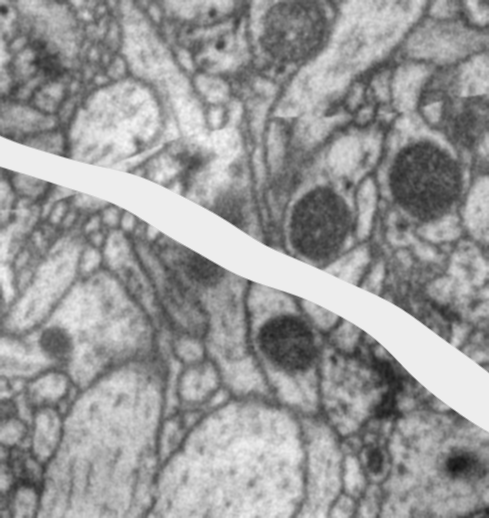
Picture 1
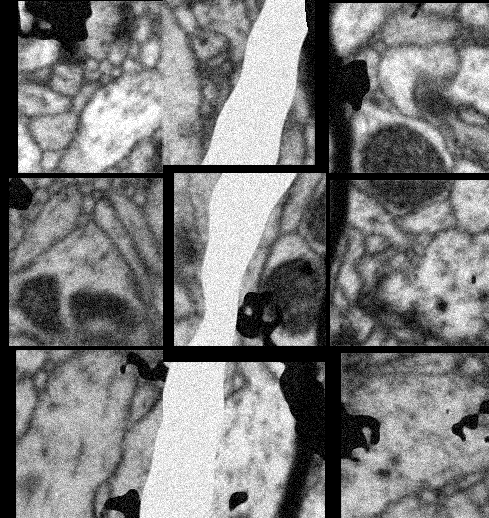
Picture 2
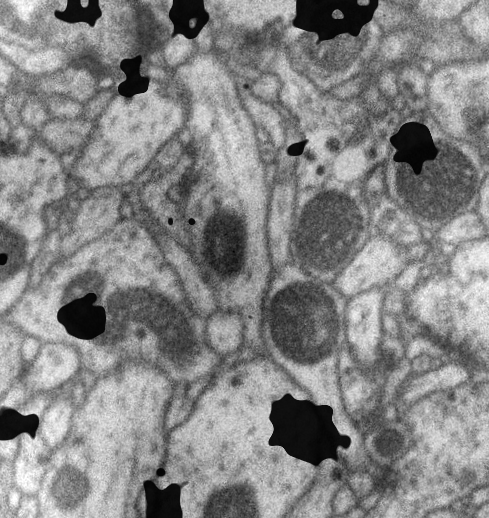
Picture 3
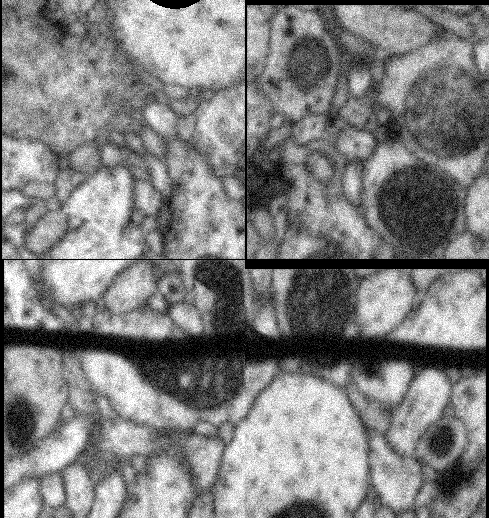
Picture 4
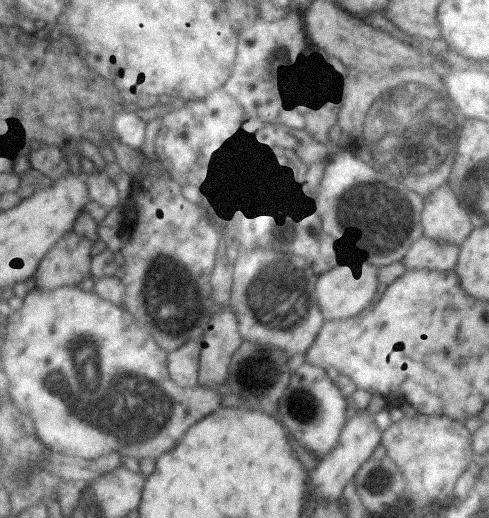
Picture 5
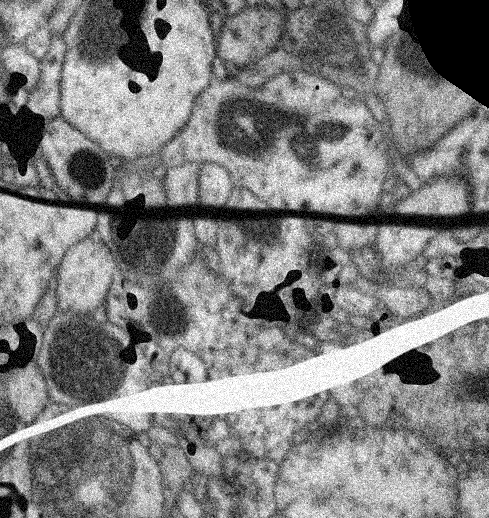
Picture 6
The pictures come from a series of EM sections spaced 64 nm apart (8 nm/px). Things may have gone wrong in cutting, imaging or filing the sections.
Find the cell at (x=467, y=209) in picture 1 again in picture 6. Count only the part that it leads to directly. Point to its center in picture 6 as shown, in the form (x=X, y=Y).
(x=23, y=388)

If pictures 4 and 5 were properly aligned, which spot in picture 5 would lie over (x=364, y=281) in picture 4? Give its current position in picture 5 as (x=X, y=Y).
(x=324, y=276)

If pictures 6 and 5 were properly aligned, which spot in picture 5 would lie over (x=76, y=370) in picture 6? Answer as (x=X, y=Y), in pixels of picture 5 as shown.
(x=387, y=214)

